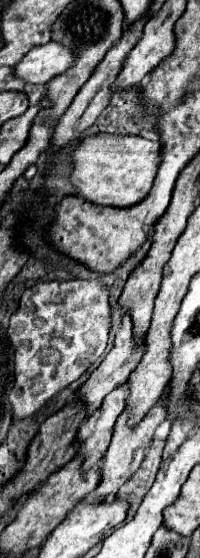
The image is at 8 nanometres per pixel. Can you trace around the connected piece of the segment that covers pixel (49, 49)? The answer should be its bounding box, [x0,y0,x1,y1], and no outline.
[16,42,76,84]

